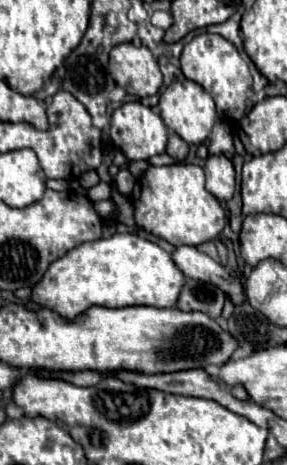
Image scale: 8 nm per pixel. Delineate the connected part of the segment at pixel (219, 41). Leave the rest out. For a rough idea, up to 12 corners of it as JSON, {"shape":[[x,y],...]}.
{"shape":[[197,34],[181,72],[223,118],[245,116],[251,74],[219,34]]}

